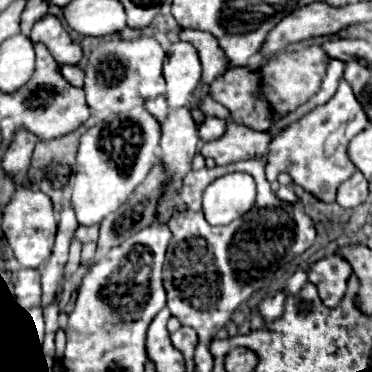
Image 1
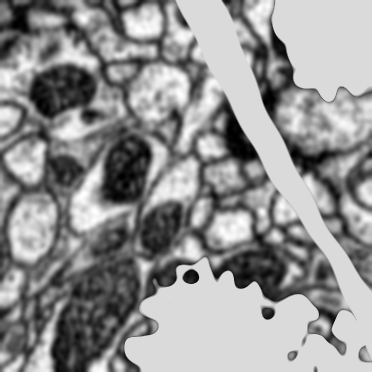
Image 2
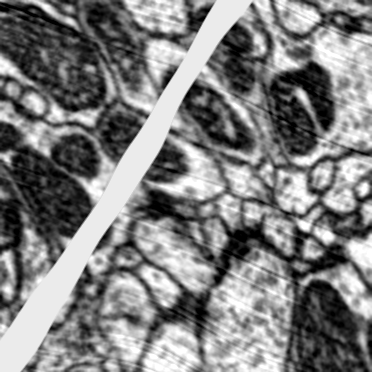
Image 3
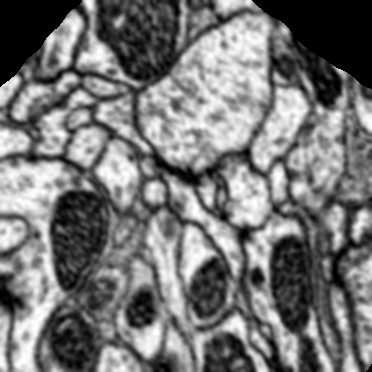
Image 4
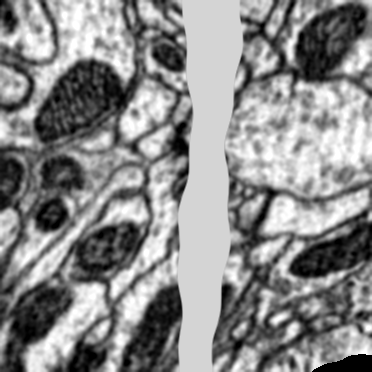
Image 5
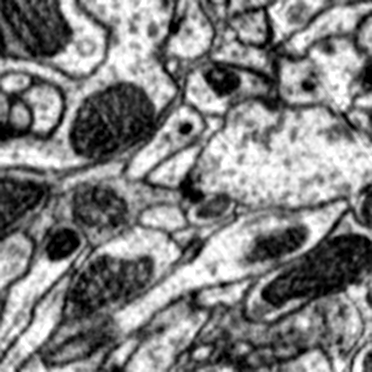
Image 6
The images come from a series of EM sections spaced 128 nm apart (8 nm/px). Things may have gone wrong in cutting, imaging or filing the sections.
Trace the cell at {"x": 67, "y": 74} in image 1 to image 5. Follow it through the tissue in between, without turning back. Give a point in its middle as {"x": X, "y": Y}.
{"x": 168, "y": 63}

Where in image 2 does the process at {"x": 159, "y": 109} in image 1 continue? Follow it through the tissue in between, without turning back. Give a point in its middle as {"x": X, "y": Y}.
{"x": 167, "y": 130}

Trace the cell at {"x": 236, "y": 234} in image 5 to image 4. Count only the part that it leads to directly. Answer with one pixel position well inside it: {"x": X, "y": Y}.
{"x": 285, "y": 121}

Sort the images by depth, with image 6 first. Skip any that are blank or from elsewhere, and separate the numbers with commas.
6, 5, 4, 3, 2, 1

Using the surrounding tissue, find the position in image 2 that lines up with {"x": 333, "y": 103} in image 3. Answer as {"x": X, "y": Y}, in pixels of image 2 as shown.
{"x": 64, "y": 75}

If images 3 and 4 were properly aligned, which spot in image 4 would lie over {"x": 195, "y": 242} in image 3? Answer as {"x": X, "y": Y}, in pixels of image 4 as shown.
{"x": 225, "y": 190}

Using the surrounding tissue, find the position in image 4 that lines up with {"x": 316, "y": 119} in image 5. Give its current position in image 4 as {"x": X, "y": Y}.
{"x": 193, "y": 90}

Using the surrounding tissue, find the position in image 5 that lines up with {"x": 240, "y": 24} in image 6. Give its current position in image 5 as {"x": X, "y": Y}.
{"x": 255, "y": 8}

